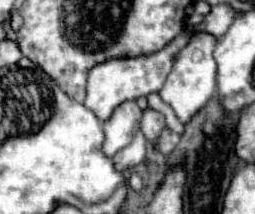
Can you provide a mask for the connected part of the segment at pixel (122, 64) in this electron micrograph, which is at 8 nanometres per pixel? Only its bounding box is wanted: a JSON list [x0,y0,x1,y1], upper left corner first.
[84,32,190,122]

